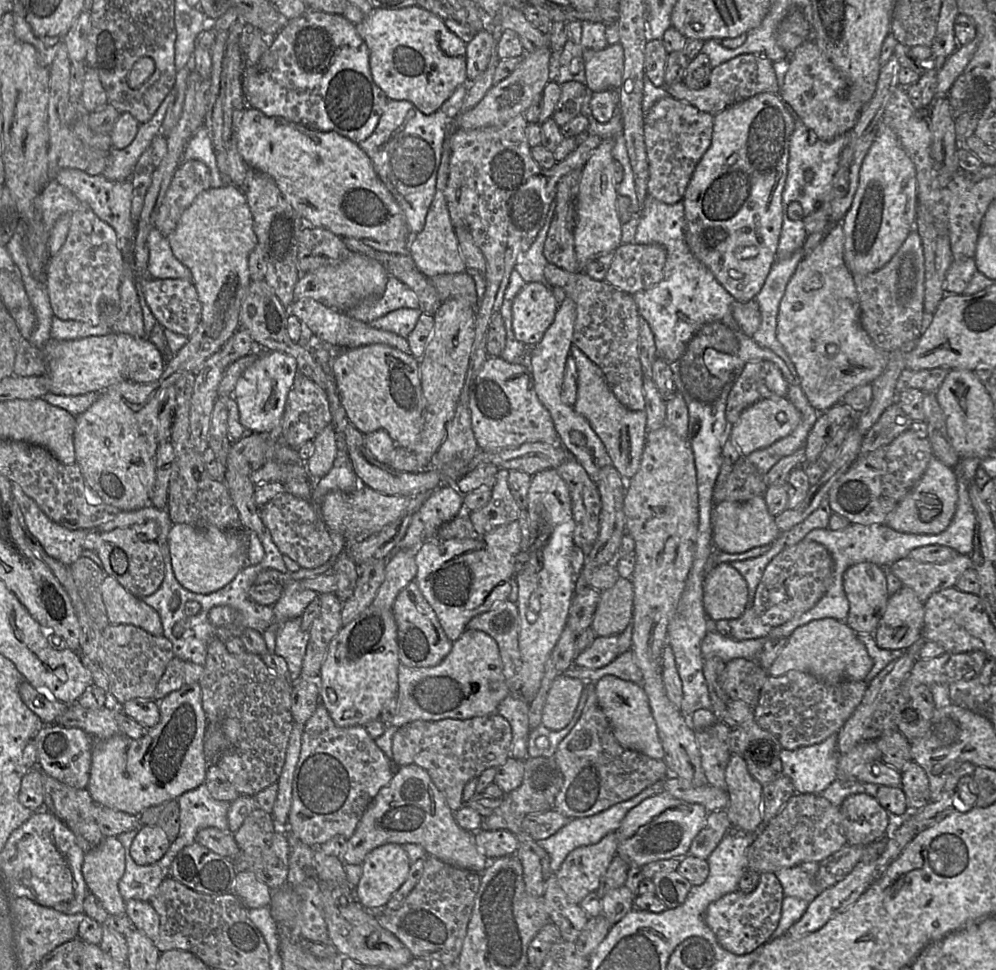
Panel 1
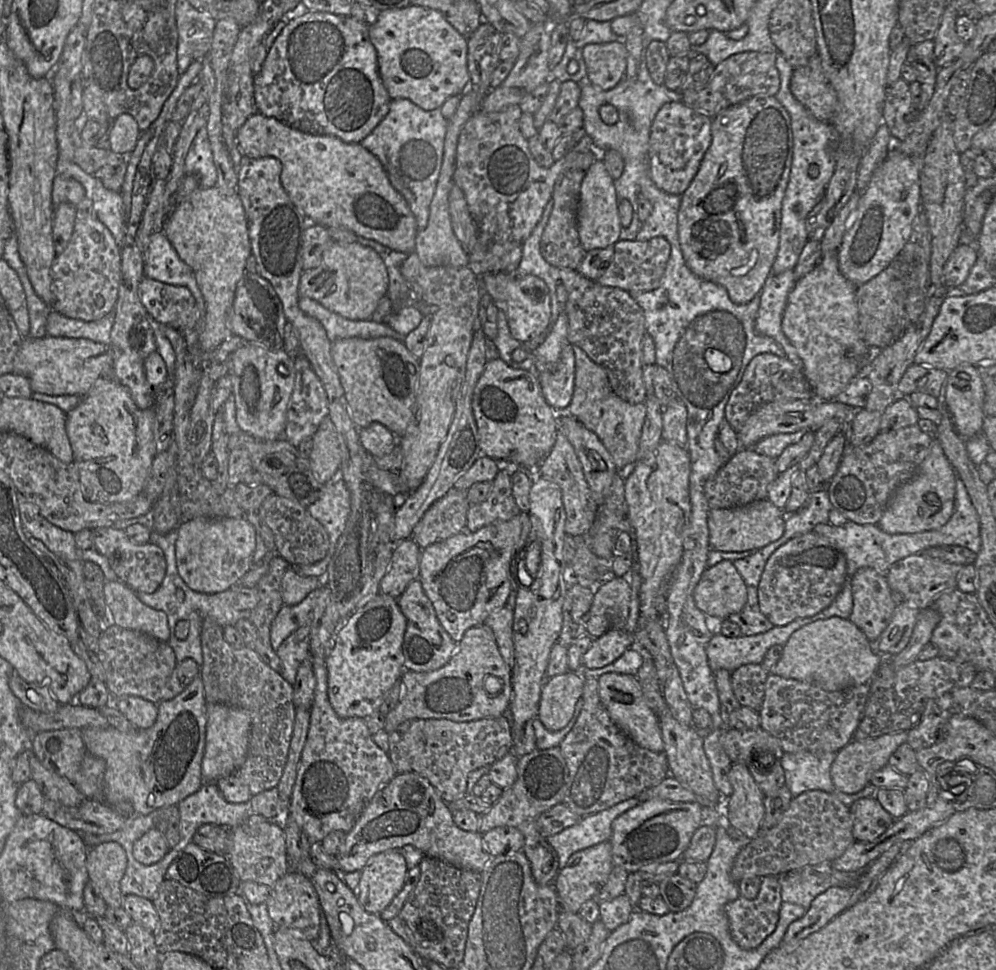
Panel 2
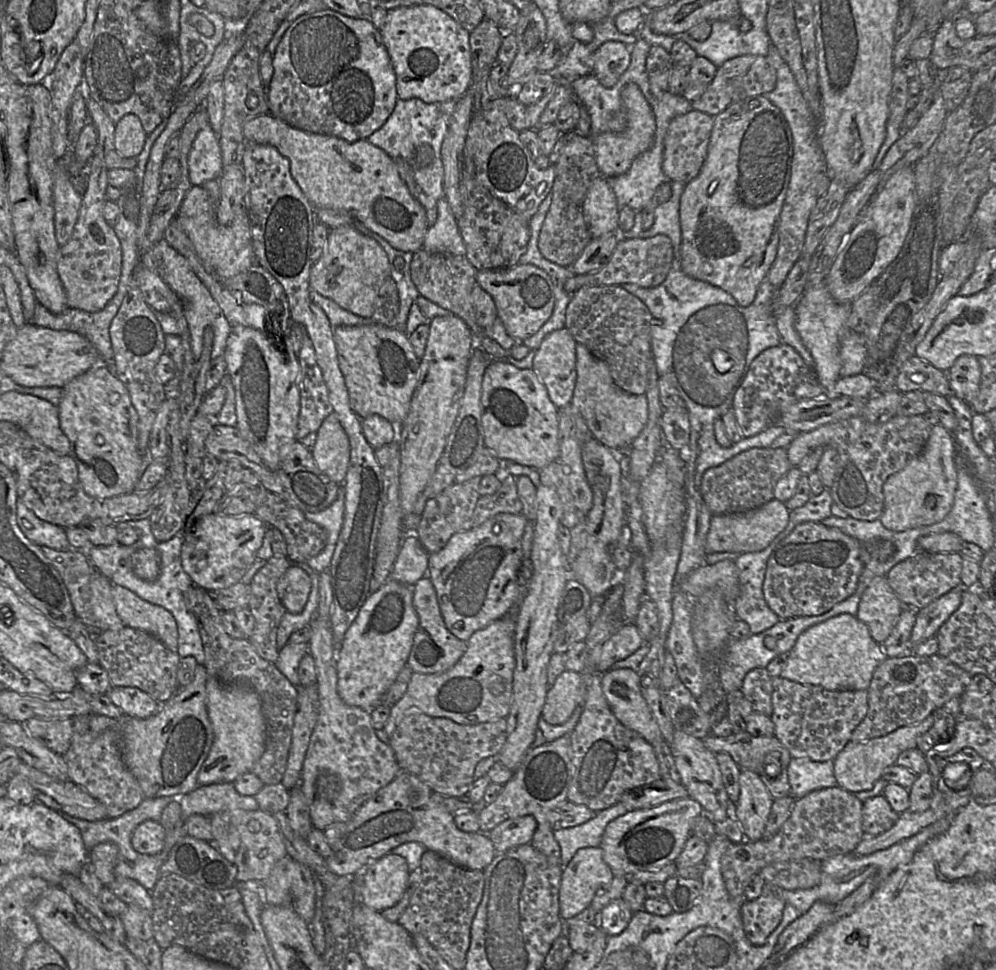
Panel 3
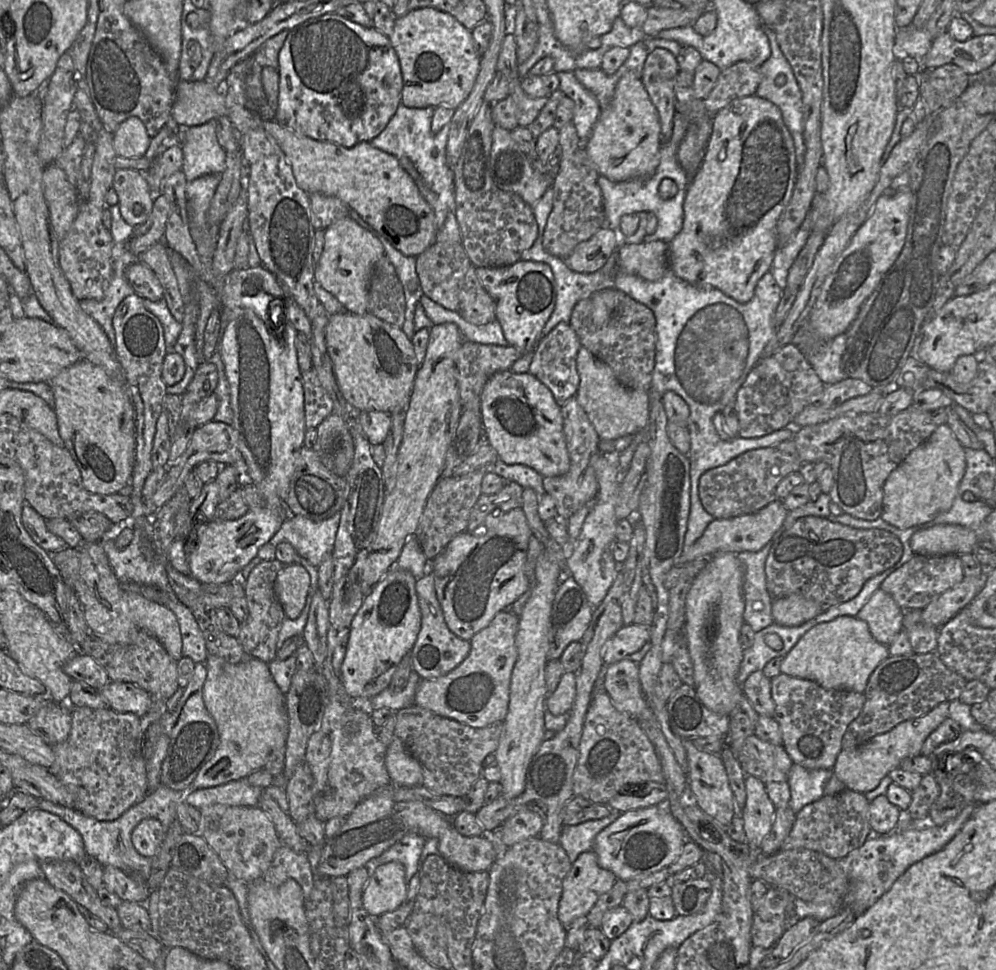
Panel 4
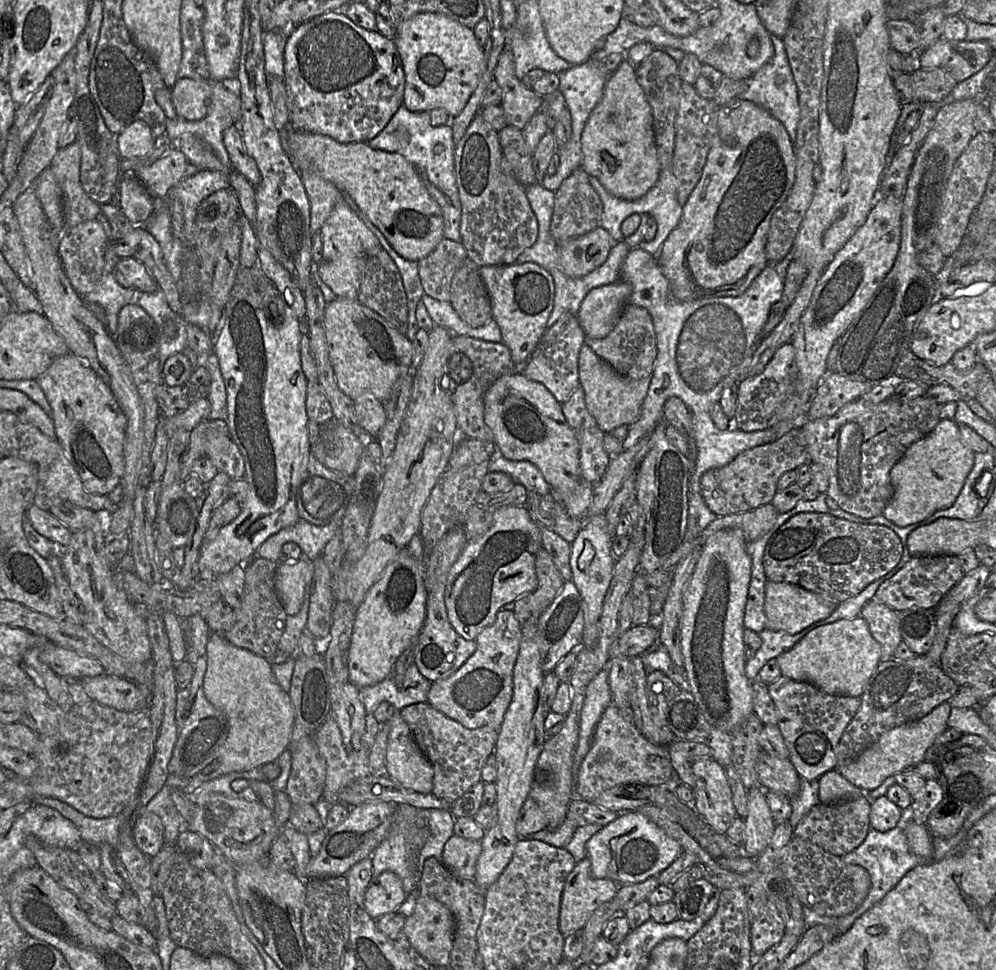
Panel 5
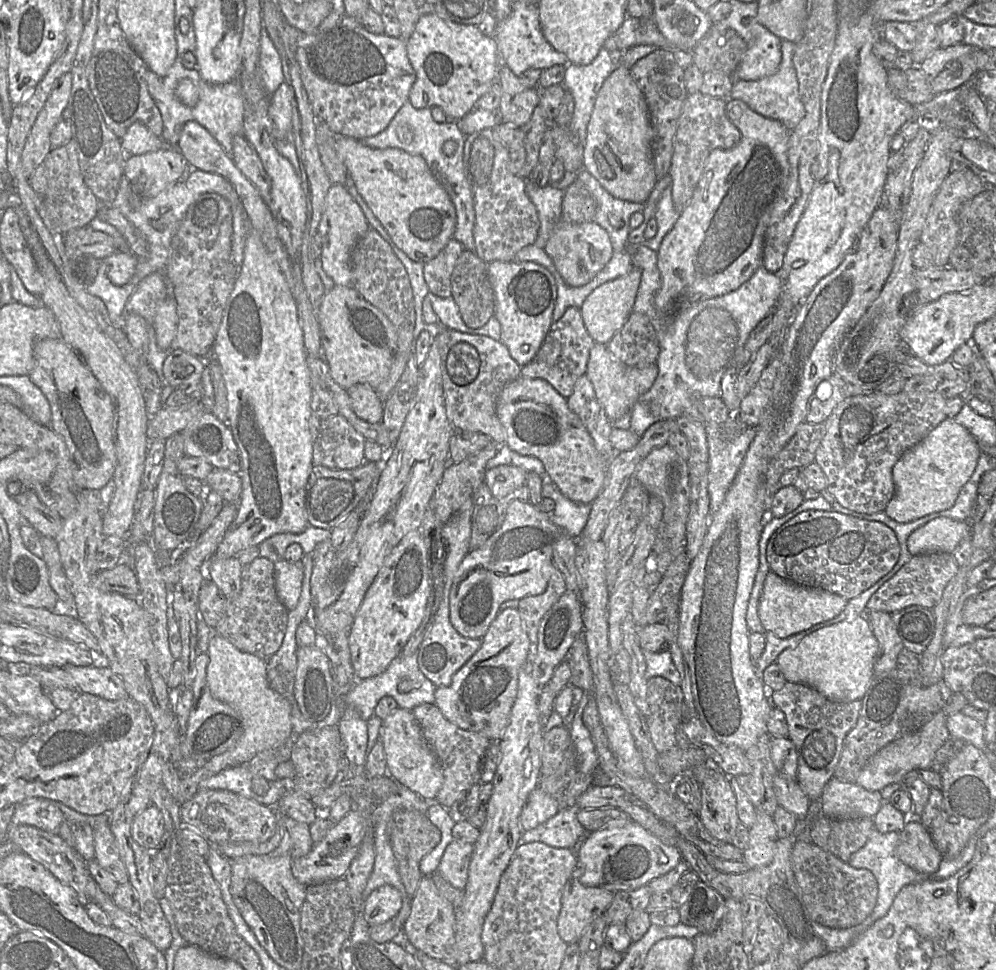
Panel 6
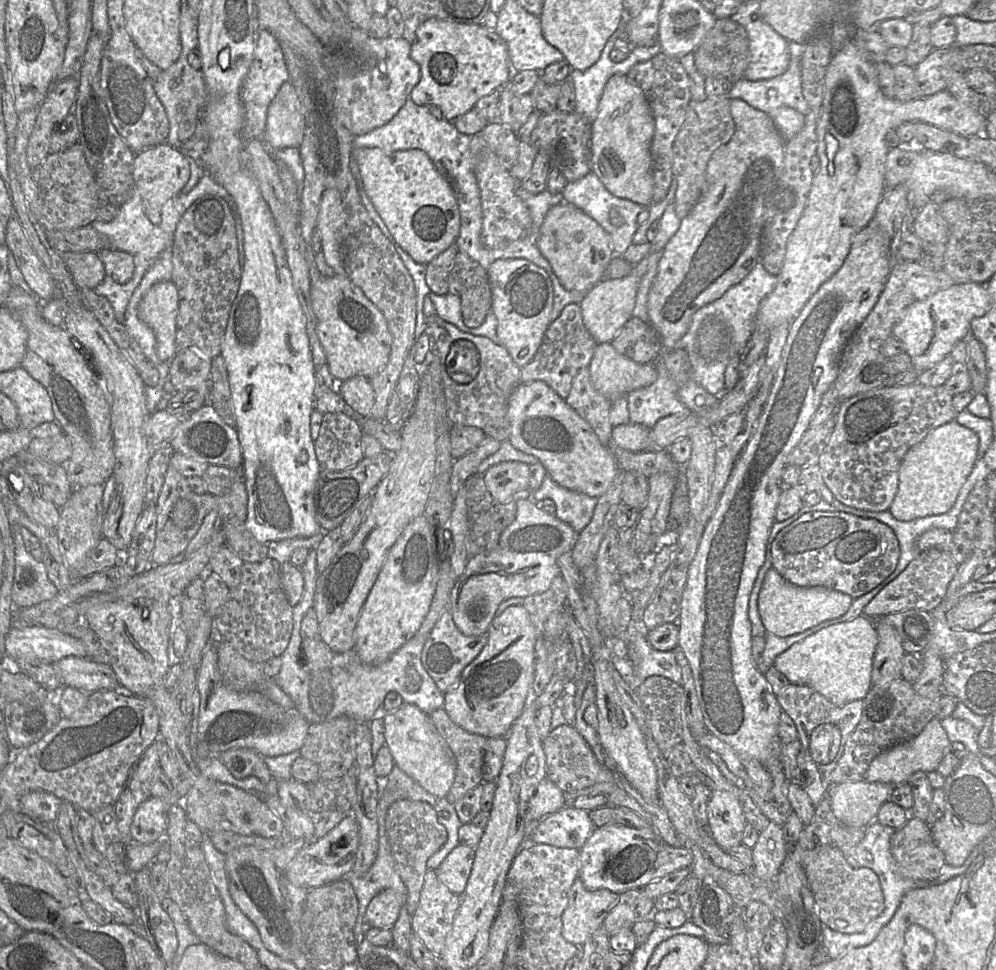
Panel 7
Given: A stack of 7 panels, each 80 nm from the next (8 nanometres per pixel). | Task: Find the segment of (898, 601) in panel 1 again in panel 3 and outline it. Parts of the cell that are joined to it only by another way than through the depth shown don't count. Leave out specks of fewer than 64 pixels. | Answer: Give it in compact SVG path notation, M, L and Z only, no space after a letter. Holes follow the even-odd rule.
M904 606L891 634L881 644L887 657L902 657L912 653L910 636L915 618L916 610Z

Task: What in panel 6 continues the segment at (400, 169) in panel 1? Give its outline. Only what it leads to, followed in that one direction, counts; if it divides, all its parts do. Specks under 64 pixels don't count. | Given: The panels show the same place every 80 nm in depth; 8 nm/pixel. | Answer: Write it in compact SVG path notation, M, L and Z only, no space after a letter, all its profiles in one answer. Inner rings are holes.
M407 100L382 132L357 141L361 141L371 148L398 148L409 154L421 156L437 182L445 189L455 207L456 223L453 238L459 241L465 250L474 252L475 210L473 194L466 179L463 165L465 139L466 135L458 128L456 121L447 120L443 123L437 123L432 118L431 108L416 109ZM446 141L453 141L457 144L454 154L446 155L443 152L443 145Z

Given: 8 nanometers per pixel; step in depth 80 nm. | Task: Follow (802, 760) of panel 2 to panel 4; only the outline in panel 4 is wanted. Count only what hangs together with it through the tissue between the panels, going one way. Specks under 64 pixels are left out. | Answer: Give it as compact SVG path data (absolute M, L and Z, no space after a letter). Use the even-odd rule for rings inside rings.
M793 763L787 775L787 782L790 788L789 807L794 814L824 796L824 786L831 776L832 770L806 769Z

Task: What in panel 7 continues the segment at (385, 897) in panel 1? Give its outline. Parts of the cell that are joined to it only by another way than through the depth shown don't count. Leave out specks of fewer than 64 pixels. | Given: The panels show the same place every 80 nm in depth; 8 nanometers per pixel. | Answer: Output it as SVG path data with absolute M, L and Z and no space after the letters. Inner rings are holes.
M384 889L376 894L367 906L364 916L364 933L368 926L392 929L401 909L400 901L393 889Z

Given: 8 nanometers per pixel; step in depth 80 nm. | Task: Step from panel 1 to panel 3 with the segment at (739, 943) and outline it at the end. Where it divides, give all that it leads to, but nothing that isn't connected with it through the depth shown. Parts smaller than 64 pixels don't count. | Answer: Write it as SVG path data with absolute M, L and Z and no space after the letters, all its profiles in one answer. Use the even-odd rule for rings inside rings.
M765 883L755 900L744 900L740 907L743 930L748 941L754 946L762 946L768 936L778 926L786 901L783 889Z

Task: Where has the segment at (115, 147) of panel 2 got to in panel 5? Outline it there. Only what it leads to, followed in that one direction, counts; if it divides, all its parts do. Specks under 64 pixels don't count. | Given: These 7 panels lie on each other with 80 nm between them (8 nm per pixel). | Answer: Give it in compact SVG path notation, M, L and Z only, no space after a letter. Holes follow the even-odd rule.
M136 120L116 135L115 142L121 159L142 158L153 150L155 138L145 122Z

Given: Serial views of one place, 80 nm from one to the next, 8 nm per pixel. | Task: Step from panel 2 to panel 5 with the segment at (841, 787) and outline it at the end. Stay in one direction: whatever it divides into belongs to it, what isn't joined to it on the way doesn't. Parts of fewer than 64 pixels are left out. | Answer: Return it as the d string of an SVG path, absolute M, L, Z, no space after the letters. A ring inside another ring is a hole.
M943 702L923 718L889 730L855 760L839 768L839 773L866 793L878 788L889 776L894 776L908 766L925 760L928 748L948 728L951 709L948 702Z

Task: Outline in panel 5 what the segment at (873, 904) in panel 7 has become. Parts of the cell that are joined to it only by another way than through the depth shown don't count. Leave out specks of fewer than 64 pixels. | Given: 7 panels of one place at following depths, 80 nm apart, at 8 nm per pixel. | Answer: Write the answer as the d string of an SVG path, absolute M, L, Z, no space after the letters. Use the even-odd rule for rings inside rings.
M795 836L782 849L781 870L801 904L824 916L852 913L865 900L871 887L870 876L864 868L847 864L841 857Z

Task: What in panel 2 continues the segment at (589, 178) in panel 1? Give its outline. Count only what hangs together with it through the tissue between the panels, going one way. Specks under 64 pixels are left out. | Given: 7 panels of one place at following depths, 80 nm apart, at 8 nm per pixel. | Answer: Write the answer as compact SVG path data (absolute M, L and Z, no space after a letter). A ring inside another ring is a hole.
M598 158L588 169L580 192L578 209L578 234L583 249L588 252L593 249L604 249L615 245L621 233L620 216L614 180L609 175L602 158Z

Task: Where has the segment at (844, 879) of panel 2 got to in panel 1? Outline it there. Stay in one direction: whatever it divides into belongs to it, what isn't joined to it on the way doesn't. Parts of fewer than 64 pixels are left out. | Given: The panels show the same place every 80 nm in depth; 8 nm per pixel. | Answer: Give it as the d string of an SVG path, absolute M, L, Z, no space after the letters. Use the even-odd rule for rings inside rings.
M805 862L800 865L777 870L778 878L784 897L795 897L808 903L819 895L814 886L814 878L818 871L817 862Z

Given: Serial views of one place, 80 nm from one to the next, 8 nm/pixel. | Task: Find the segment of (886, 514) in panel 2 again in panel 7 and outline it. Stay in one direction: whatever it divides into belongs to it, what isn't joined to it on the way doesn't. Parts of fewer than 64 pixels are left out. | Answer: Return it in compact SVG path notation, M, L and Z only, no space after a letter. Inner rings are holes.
M956 419L931 431L922 442L913 446L904 456L899 468L899 484L889 508L899 521L911 521L948 512L957 499L977 460L979 459L979 438L975 432L960 425Z

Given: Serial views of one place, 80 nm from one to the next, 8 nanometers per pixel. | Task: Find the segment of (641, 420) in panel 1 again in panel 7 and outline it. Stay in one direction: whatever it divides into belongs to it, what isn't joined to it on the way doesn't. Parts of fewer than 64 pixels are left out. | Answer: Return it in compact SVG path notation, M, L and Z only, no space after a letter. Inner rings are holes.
M611 343L597 344L589 371L596 391L611 402L658 378L655 364L637 364L618 353Z

